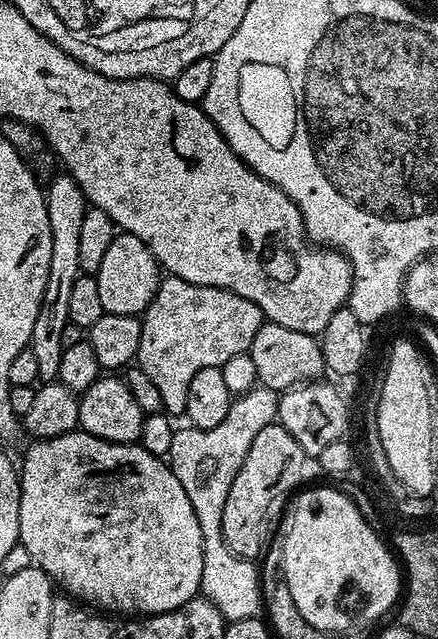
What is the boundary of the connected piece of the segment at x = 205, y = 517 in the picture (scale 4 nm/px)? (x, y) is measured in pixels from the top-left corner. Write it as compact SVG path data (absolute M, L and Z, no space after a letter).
M254 385L247 395L242 395L231 402L228 417L212 429L200 429L189 425L179 426L172 437L172 449L168 456L170 467L184 485L192 509L196 509L196 521L200 521L200 533L204 537L204 573L202 574L201 594L209 599L216 609L220 609L223 619L252 619L262 607L262 584L260 571L249 559L242 559L228 549L222 539L224 521L224 501L228 501L228 489L248 449L252 449L252 440L256 433L264 429L278 417L279 392L261 385Z

